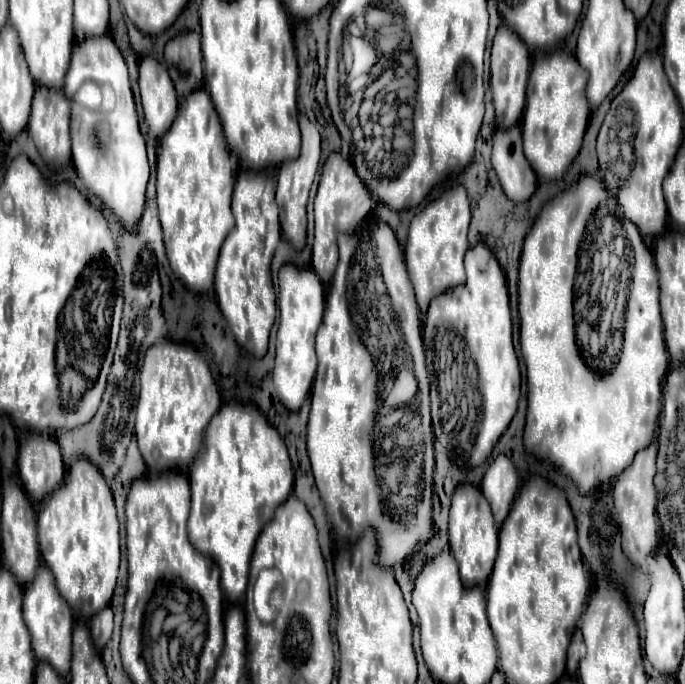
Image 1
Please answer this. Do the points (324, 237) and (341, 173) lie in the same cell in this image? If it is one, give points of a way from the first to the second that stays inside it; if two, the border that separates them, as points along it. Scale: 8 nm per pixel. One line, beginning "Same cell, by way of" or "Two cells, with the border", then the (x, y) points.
Same cell, by way of (320, 211), (337, 191)

